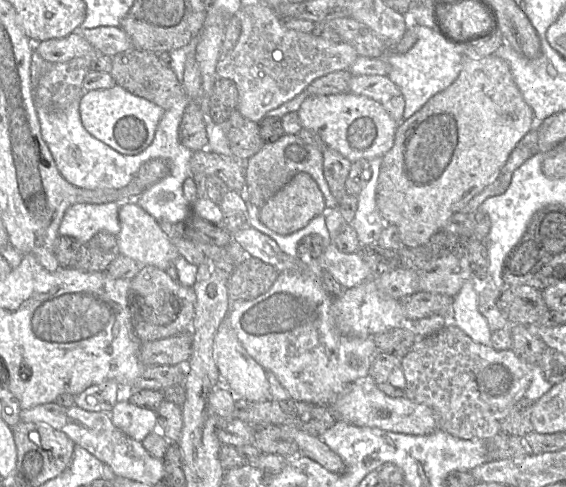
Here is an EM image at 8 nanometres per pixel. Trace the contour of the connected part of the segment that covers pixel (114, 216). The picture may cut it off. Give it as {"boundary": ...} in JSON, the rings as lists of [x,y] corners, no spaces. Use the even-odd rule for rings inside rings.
{"boundary":[[[118,202],[71,205],[61,221],[59,235],[74,237],[81,242],[86,242],[100,231],[117,236],[121,229],[121,207]]]}

